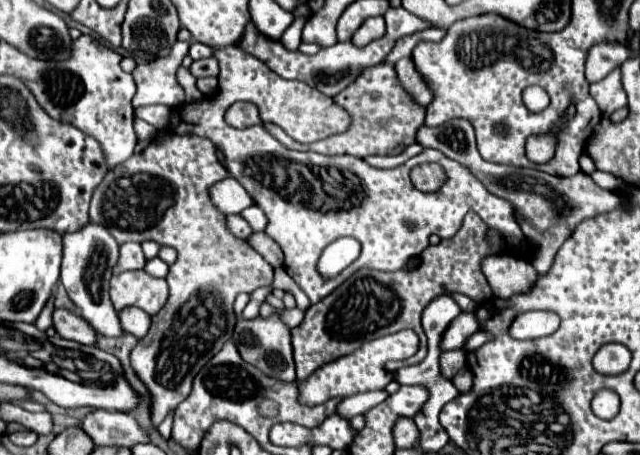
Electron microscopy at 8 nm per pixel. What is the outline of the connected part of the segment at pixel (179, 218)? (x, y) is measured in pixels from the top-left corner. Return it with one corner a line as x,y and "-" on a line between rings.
164,134
158,146
150,146
142,154
134,154
122,166
108,170
104,180
94,190
90,202
90,220
108,228
118,244
154,240
162,246
172,246
178,253
166,276
170,294
158,314
152,316
150,330
130,352
130,362
136,376
150,392
150,420
158,426
168,412
172,412
192,390
192,380
198,370
222,348
234,332
234,298
240,292
252,292
258,286
270,286
274,282
272,266
244,240
230,234
226,228
226,216
214,208
208,198
208,188
226,178
226,168
214,156
214,144
200,136
172,136

